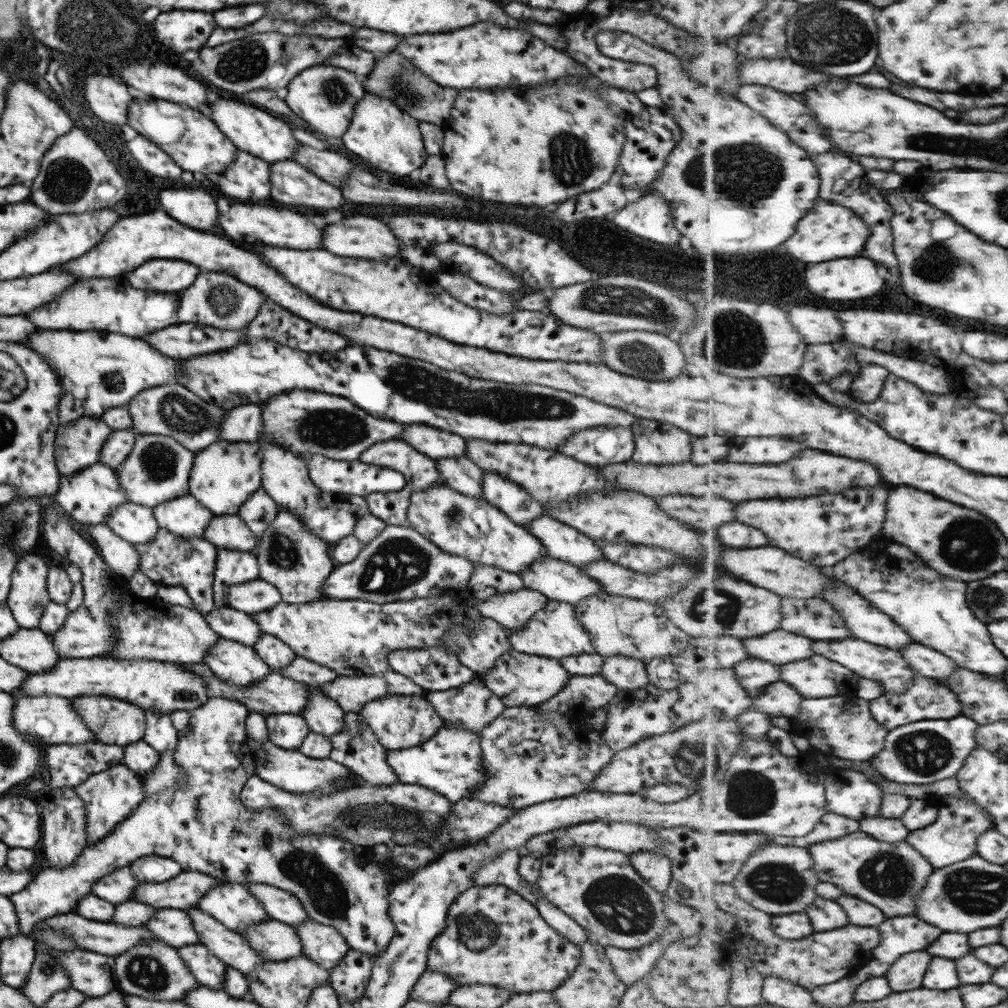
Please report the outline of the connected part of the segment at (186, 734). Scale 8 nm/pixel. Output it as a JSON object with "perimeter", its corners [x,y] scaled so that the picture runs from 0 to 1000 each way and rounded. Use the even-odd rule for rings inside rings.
{"perimeter":[[[216,690],[206,692],[199,700],[188,705],[187,717],[180,726],[176,726],[175,739],[171,744],[172,758],[182,764],[182,771],[174,773],[176,783],[162,783],[156,789],[144,791],[129,810],[112,821],[108,829],[82,840],[70,857],[63,861],[47,859],[41,862],[28,879],[15,888],[10,888],[8,891],[13,895],[18,925],[30,929],[34,916],[39,913],[72,906],[74,897],[82,889],[89,887],[91,875],[112,865],[112,862],[127,859],[141,849],[154,848],[173,853],[182,864],[195,864],[215,871],[220,869],[225,876],[266,877],[287,885],[295,891],[305,911],[330,920],[347,941],[367,946],[368,950],[381,943],[391,926],[384,896],[388,874],[384,875],[382,864],[371,854],[369,842],[344,836],[330,829],[295,829],[283,815],[279,805],[247,803],[237,798],[237,787],[246,769],[235,753],[235,745],[245,732],[242,714],[246,707],[238,696]]]}

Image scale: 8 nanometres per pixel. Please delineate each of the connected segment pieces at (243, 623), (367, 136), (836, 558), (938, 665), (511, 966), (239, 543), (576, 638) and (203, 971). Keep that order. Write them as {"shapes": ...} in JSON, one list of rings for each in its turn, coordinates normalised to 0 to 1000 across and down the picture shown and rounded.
{"shapes":[[[[229,602],[210,603],[207,607],[200,608],[200,612],[219,634],[232,635],[246,642],[250,642],[259,629],[256,619],[247,608],[237,607]]],[[[362,91],[351,105],[348,121],[338,134],[340,147],[364,163],[388,171],[394,175],[404,175],[412,167],[416,167],[425,155],[422,151],[415,119],[406,115],[389,99]]],[[[873,482],[849,491],[830,489],[797,496],[743,496],[731,500],[731,516],[755,524],[767,536],[765,542],[777,544],[787,548],[787,552],[795,552],[801,558],[823,564],[850,544],[858,544],[867,532],[874,531],[881,511],[880,494],[882,488]]],[[[908,636],[892,646],[910,670],[930,674],[934,679],[938,679],[948,663],[953,662],[938,649]]],[[[501,878],[466,879],[449,893],[441,910],[442,920],[426,936],[423,962],[446,968],[454,978],[484,976],[509,985],[546,984],[574,956],[573,938],[555,929],[529,898]]],[[[235,510],[211,511],[202,524],[200,534],[211,539],[215,545],[221,543],[251,550],[255,540],[255,535]]],[[[544,595],[541,601],[530,607],[517,623],[503,626],[507,643],[522,650],[541,651],[547,654],[588,647],[583,627],[572,617],[568,604],[569,600]]],[[[199,936],[187,937],[175,941],[185,961],[199,978],[219,982],[224,957],[211,948]]]]}

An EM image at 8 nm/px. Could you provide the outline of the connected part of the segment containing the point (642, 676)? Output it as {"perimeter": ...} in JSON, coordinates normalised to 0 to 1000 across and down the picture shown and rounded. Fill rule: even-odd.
{"perimeter":[[[600,651],[596,671],[613,684],[634,684],[643,678],[640,659],[631,653]]]}

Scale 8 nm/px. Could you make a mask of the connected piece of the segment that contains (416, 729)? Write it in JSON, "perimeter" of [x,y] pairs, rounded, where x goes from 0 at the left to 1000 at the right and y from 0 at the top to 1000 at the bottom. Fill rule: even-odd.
{"perimeter":[[[382,689],[363,696],[356,705],[359,715],[369,724],[374,736],[384,745],[400,744],[426,734],[440,717],[428,697],[420,692],[406,689]]]}

